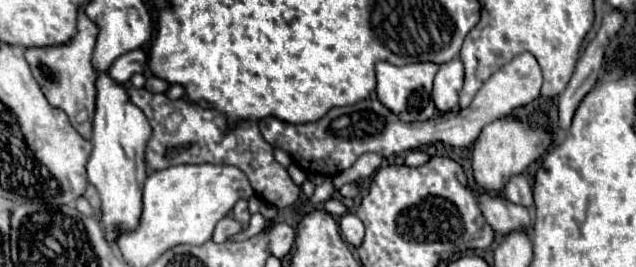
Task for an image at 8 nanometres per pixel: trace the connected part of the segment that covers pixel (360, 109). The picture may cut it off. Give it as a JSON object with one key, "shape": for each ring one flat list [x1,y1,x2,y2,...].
{"shape":[[523,52,515,56,511,62,507,62,503,68,499,68,495,74,491,74,491,78,481,86,469,108,445,112,435,120,407,124,401,122,399,116,385,108,377,98,367,98,357,102,355,106,331,108,321,120,309,124,287,124,269,116,259,120,259,130,273,148,285,150,305,174,333,178,335,174,349,170,365,152,375,152,383,158,389,158,405,150,421,148,429,142,443,142,449,146,465,148,475,142,479,130,485,124,509,116,517,108,523,108,531,104,535,98,539,98,541,86,543,72,537,58,529,52]]}

